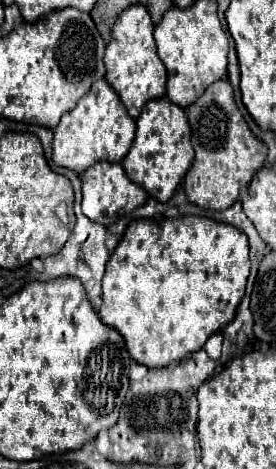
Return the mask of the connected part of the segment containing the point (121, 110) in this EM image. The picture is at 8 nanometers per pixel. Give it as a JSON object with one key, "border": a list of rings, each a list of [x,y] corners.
{"border":[[[99,79],[91,91],[77,103],[77,107],[61,117],[61,123],[53,131],[53,161],[57,167],[67,167],[77,175],[85,173],[87,167],[109,161],[121,163],[135,137],[135,121],[127,115],[121,99],[113,87]]]}

